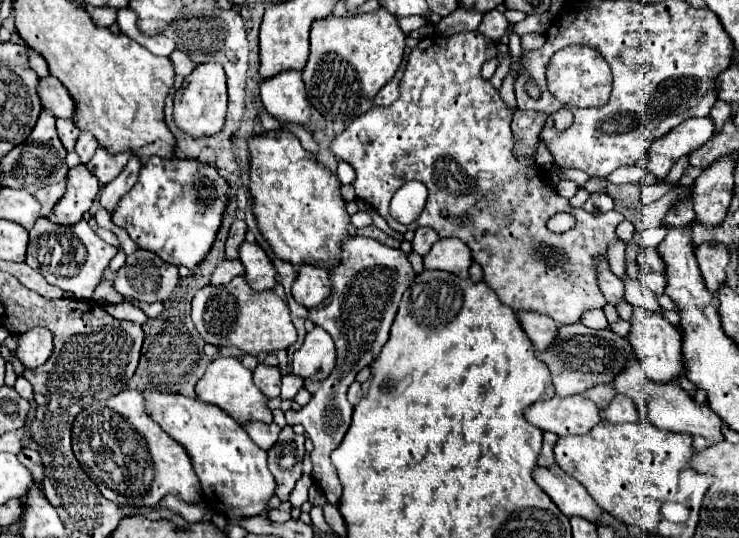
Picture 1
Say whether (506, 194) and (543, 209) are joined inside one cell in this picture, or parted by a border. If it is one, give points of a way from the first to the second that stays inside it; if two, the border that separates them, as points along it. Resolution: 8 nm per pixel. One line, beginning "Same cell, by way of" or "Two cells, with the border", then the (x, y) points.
Same cell, by way of (524, 204)

